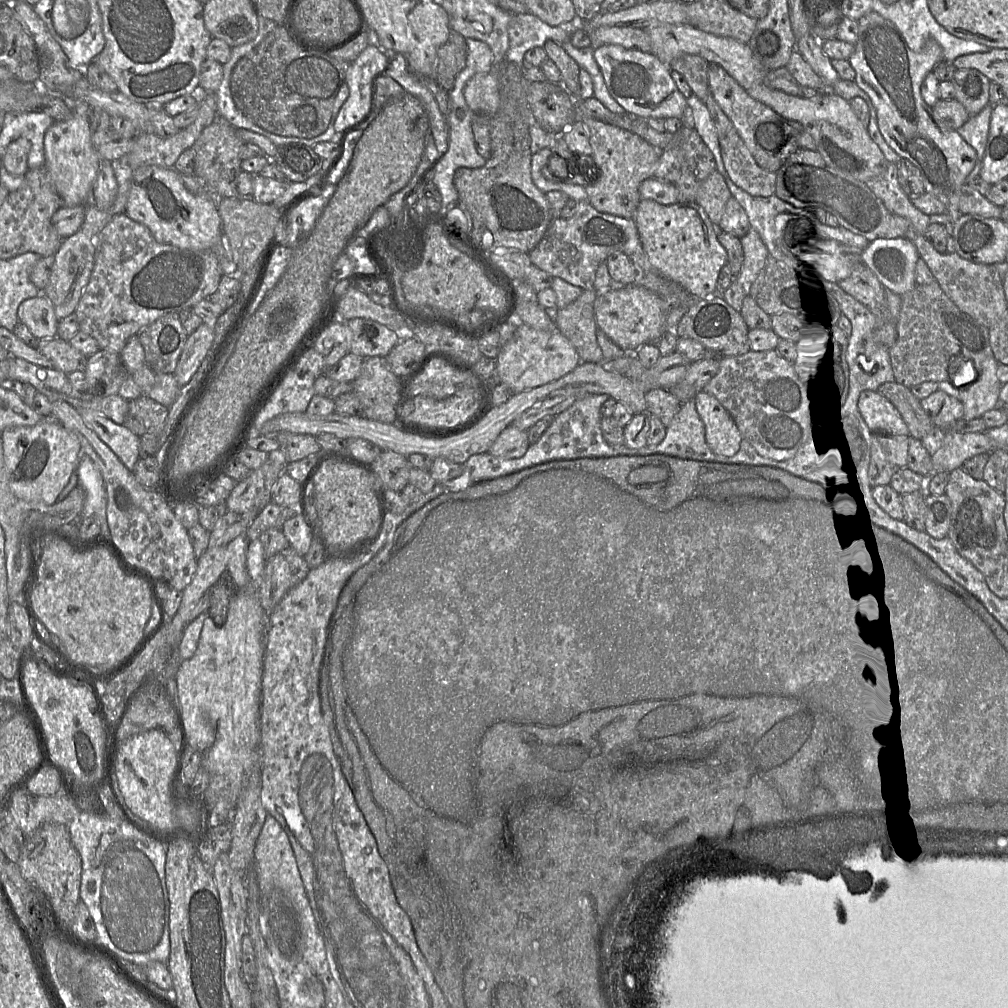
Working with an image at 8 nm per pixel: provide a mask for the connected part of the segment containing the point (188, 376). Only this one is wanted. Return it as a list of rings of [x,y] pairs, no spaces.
[[[204,322],[189,335],[173,374],[179,387],[188,384],[206,357],[209,357],[213,341],[212,322]]]

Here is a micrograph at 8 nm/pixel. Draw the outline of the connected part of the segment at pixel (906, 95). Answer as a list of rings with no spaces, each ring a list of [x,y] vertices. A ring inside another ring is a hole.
[[[871,10],[870,12],[868,12],[858,20],[858,40],[855,43],[854,52],[849,57],[848,60],[856,72],[856,77],[854,81],[871,98],[871,101],[877,112],[878,126],[885,141],[887,142],[889,147],[891,147],[899,156],[901,156],[903,159],[909,160],[912,164],[914,164],[918,168],[918,170],[922,175],[925,192],[930,193],[935,197],[937,197],[939,200],[941,200],[946,205],[947,212],[952,216],[952,220],[954,221],[954,219],[960,215],[958,209],[958,203],[959,203],[961,188],[965,184],[967,176],[975,167],[978,159],[975,149],[971,147],[956,130],[942,130],[937,125],[937,123],[933,119],[932,107],[930,107],[925,103],[921,95],[921,85],[923,83],[925,76],[929,72],[933,71],[934,67],[939,62],[943,61],[943,50],[941,45],[935,39],[928,38],[925,41],[925,44],[920,51],[913,51],[907,46],[903,36],[901,35],[901,33],[899,32],[899,30],[897,29],[897,27],[893,22],[884,18],[874,10]]]

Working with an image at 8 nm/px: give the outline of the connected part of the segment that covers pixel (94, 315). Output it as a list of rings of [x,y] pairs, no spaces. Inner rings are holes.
[[[125,213],[116,215],[103,227],[103,229],[95,237],[95,247],[94,265],[90,280],[83,291],[75,313],[79,323],[79,330],[96,339],[99,344],[99,349],[110,352],[120,353],[130,337],[138,335],[142,329],[162,315],[168,312],[179,313],[182,309],[191,308],[194,304],[200,302],[201,300],[208,299],[210,295],[215,292],[221,278],[224,275],[221,268],[221,258],[216,252],[192,252],[172,245],[161,244],[155,240],[150,230],[145,225],[132,220]]]

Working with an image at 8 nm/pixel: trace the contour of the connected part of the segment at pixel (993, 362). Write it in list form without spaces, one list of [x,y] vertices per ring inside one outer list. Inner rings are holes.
[[[994,355],[981,364],[981,371],[975,382],[960,389],[958,399],[964,406],[964,420],[982,417],[986,412],[999,405],[999,392],[1002,386],[997,377],[998,362]]]

